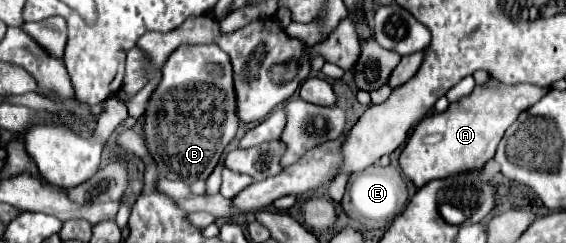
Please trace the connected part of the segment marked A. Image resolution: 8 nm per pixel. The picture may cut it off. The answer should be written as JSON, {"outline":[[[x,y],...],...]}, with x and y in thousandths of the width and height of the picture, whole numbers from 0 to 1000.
{"outline":[[[867,313],[864,337],[839,354],[839,370],[814,412],[818,453],[807,453],[807,428],[793,428],[786,461],[753,481],[733,523],[708,626],[712,716],[744,774],[758,741],[790,733],[814,700],[850,691],[864,650],[871,650],[892,535],[917,486],[920,461],[963,387],[963,362],[938,346],[892,346]]]}

